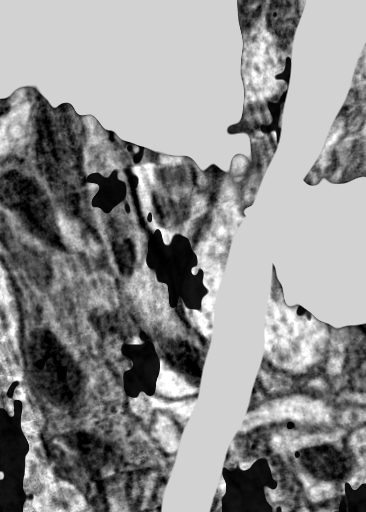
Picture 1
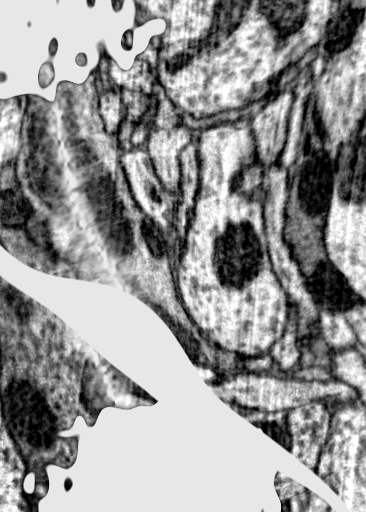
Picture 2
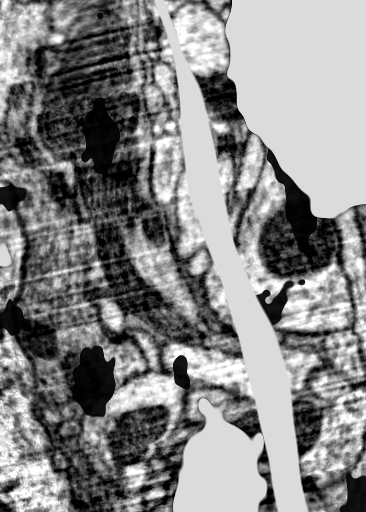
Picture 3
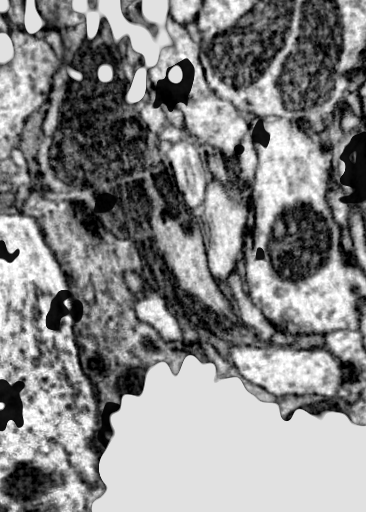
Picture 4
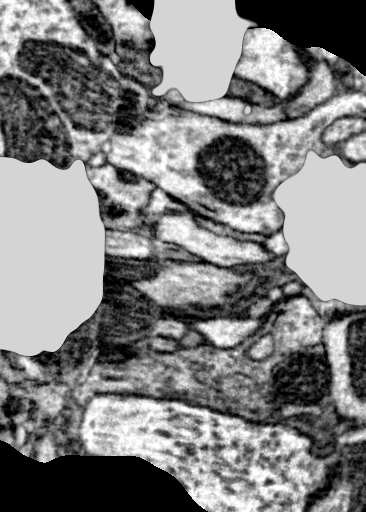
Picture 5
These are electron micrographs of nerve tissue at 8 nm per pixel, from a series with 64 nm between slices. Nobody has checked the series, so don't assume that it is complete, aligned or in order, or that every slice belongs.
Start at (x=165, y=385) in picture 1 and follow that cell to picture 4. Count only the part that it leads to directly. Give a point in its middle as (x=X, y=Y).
(x=287, y=371)

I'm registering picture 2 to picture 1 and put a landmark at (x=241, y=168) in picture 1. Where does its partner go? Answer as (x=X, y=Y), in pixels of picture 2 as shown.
(x=222, y=161)

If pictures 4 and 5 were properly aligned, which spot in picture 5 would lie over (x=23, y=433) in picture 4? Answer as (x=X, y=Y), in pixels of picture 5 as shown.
(x=285, y=503)

